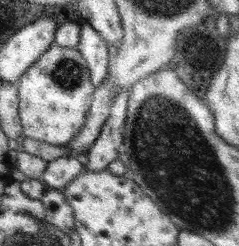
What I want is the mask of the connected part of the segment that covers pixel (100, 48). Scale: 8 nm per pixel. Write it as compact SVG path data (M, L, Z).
M83 21L81 41L77 50L86 60L94 82L94 88L102 84L102 80L107 76L107 48L104 39L94 30L90 22Z

